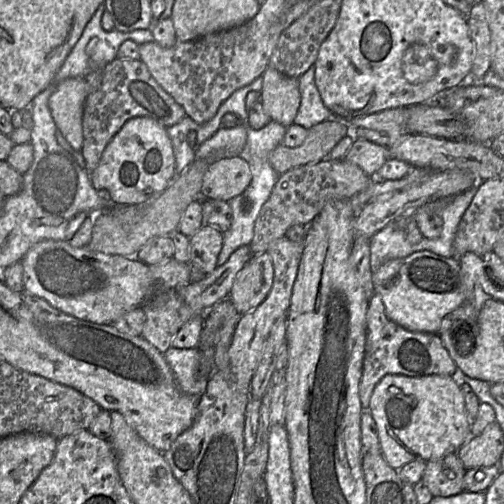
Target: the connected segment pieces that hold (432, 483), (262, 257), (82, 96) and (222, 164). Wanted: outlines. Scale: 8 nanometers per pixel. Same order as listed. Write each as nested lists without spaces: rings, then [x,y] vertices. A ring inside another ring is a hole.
[[[450,453],[438,460],[428,461],[421,480],[433,497],[450,497],[465,491],[465,472],[457,453]]]
[[[267,252],[253,254],[238,272],[228,299],[236,311],[243,315],[261,304],[270,292],[274,279],[274,267]]]
[[[72,77],[60,82],[48,101],[57,129],[76,151],[83,145],[84,103],[89,93],[84,77]]]
[[[242,156],[217,159],[203,176],[201,197],[228,201],[241,194],[251,180],[249,164]]]

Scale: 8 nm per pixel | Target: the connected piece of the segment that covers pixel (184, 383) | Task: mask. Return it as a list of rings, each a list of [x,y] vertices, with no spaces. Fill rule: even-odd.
[[[169,347],[164,358],[174,375],[178,388],[189,395],[200,397],[207,388],[209,377],[201,375],[198,348],[180,349]]]

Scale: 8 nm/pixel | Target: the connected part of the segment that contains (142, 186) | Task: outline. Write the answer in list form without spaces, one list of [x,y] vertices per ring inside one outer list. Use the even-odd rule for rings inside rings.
[[[149,117],[129,119],[103,151],[90,180],[112,204],[138,204],[154,199],[175,178],[175,156],[167,127]]]

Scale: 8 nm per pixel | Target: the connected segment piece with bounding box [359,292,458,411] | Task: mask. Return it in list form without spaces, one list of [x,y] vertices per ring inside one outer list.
[[[378,293],[369,300],[366,314],[367,334],[359,396],[363,411],[369,408],[370,398],[376,385],[387,374],[411,377],[427,375],[457,376],[458,368],[444,347],[438,334],[412,332],[391,321],[385,312]]]

